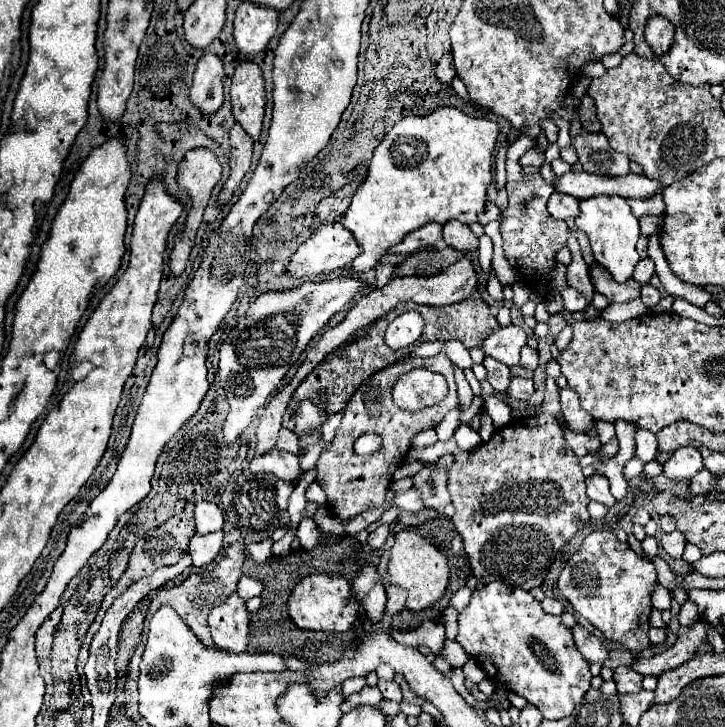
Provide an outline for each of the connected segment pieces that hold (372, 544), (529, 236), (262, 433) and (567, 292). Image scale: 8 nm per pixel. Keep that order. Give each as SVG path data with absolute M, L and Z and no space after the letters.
M382 525L382 527L378 527L374 533L370 533L370 535L368 535L366 543L368 543L368 547L370 547L370 549L378 549L378 547L382 547L382 545L384 545L386 537L388 537L388 527L386 527L386 525Z
M520 135L506 151L508 207L502 215L500 235L504 239L504 255L510 261L510 265L516 269L518 277L522 281L532 283L532 287L546 297L548 289L542 281L548 277L548 273L556 265L556 253L566 245L568 225L564 221L556 221L548 215L546 201L552 195L554 187L550 187L542 179L540 173L534 173L534 175L524 175L522 173L522 167L518 163L518 159L520 159L520 155L524 155L532 147L534 147L534 139L526 137L526 135Z
M280 391L266 405L266 409L264 409L262 417L260 417L260 423L258 423L258 445L256 445L258 455L268 453L276 445L282 415L284 415L284 411L288 407L288 401L290 401L290 393Z
M566 287L566 289L562 291L562 299L564 299L564 309L566 309L568 313L584 311L586 305L588 305L586 297L584 297L582 293L578 293L576 289L572 289L572 287Z

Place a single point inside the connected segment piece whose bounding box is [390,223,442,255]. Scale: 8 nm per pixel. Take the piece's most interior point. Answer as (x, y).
(431, 232)

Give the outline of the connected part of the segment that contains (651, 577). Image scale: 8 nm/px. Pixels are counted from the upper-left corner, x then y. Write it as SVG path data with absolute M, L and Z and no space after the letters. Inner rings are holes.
M610 529L588 533L558 577L558 589L568 599L572 609L600 629L606 639L622 643L630 649L634 657L650 645L650 593L656 585L654 563L636 555L628 543L620 543Z

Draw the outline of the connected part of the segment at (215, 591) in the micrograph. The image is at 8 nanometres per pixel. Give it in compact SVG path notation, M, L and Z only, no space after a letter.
M244 539L236 541L234 545L230 545L224 555L220 557L220 561L214 565L214 567L202 567L202 569L196 569L196 567L190 567L190 577L186 581L182 581L180 585L164 585L160 587L154 597L152 597L152 603L150 603L150 609L146 613L146 621L144 625L148 623L148 619L152 617L152 613L162 607L162 605L170 605L176 609L176 613L184 619L184 623L198 635L198 639L202 643L206 643L208 647L214 647L212 639L210 639L210 629L208 629L208 613L212 607L220 605L228 595L232 595L236 591L236 585L238 585L238 579L242 575L242 565L244 565L244 559L246 559L246 551L242 549L244 547Z

